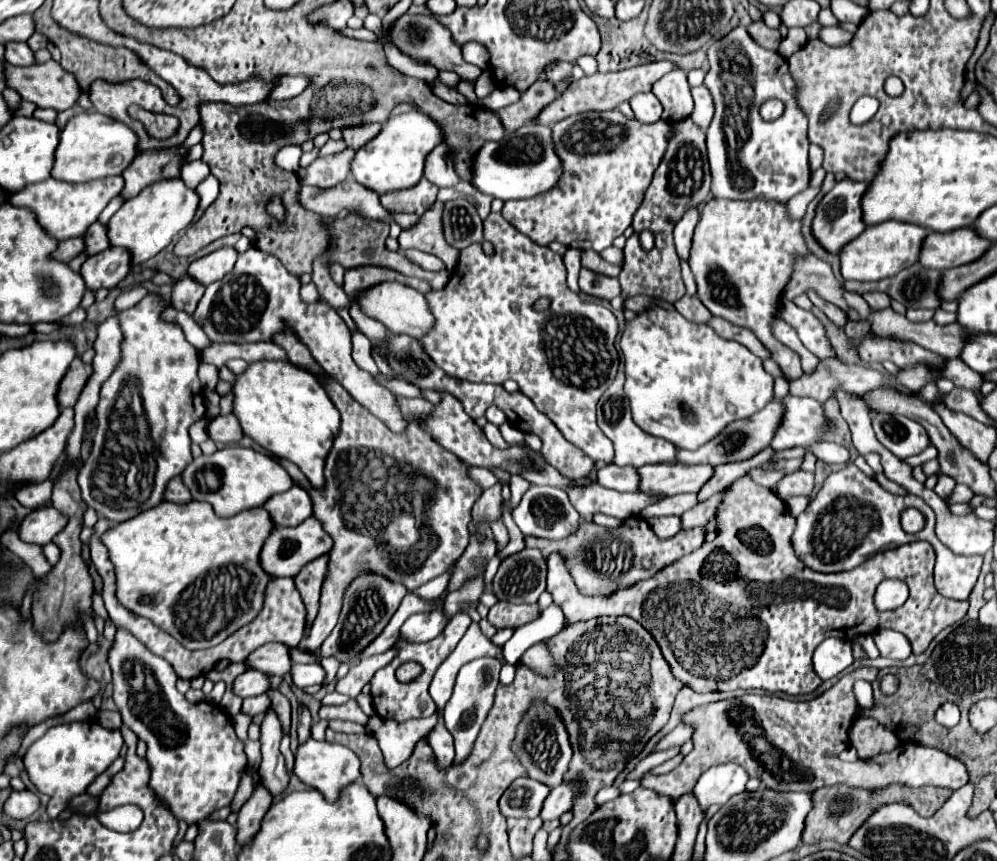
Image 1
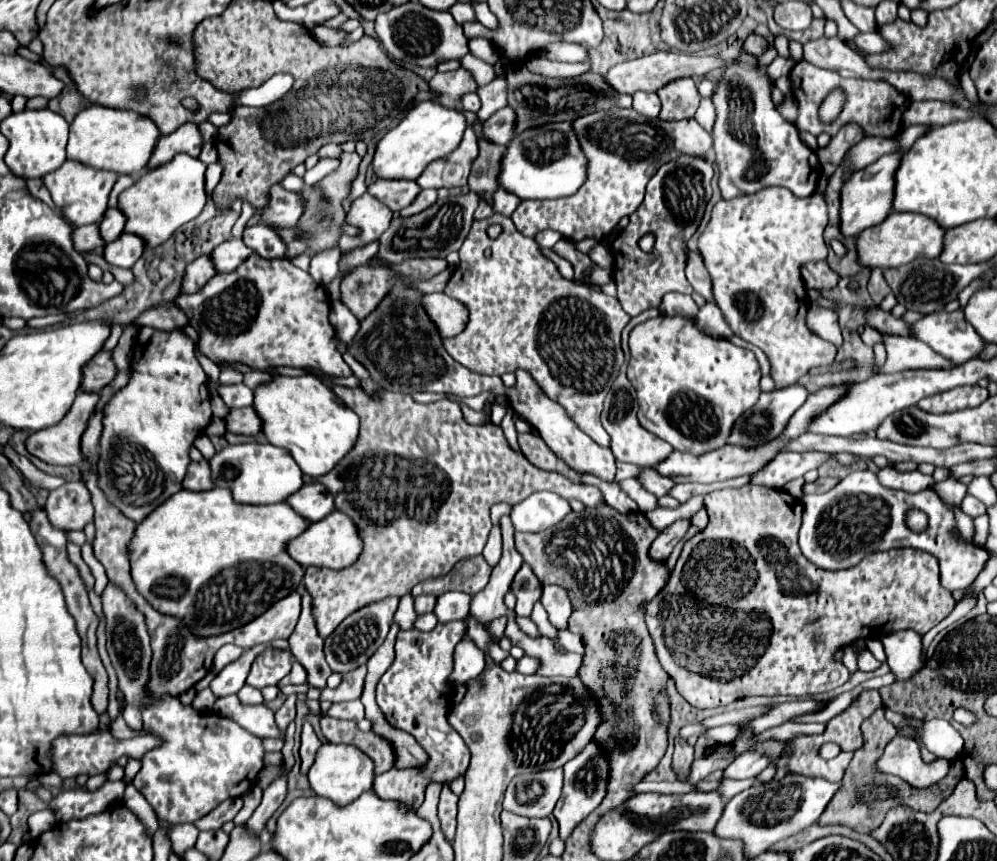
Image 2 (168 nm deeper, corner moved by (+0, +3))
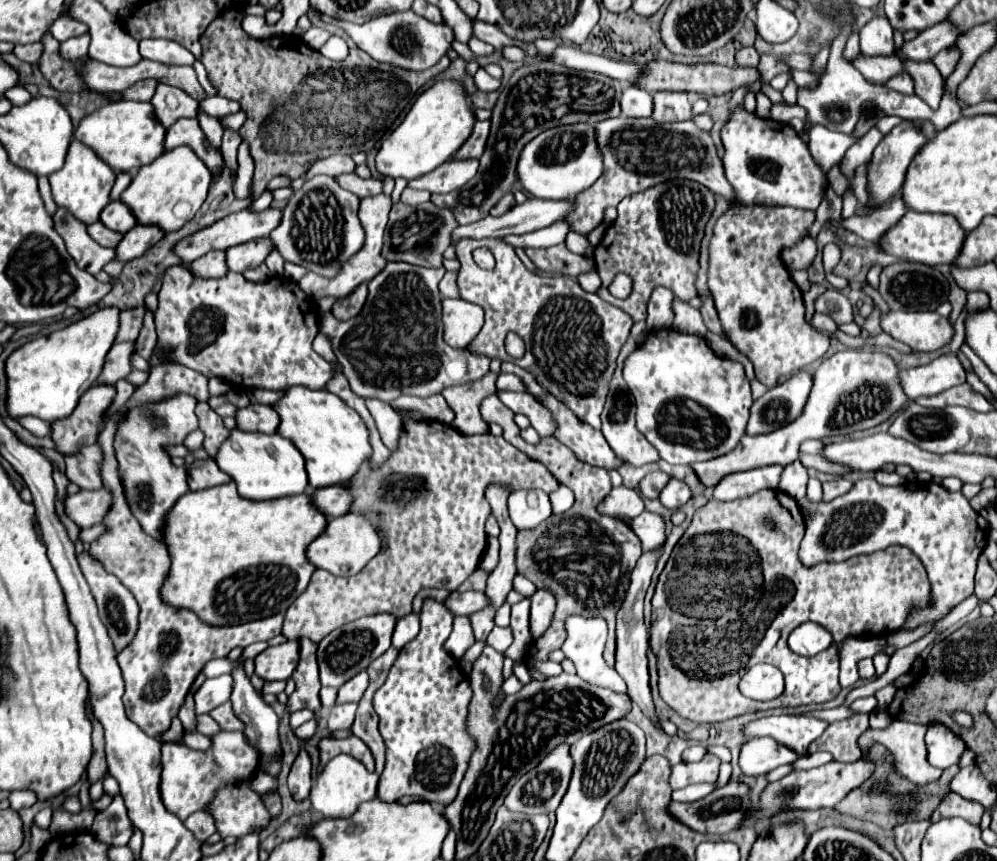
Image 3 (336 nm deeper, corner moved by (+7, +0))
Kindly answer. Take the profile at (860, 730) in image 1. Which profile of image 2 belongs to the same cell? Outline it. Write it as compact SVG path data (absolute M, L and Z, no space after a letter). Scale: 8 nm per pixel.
M875 710L863 724L861 724L861 732L863 732L863 746L855 752L855 758L851 762L851 766L847 768L845 776L843 776L843 786L839 788L839 792L831 798L831 804L827 804L823 816L819 818L821 826L829 826L829 824L843 824L849 826L857 832L869 832L873 828L877 828L885 816L885 812L903 802L909 804L913 810L923 810L923 812L933 812L951 792L964 775L964 766L960 759L953 761L951 772L947 778L943 778L941 782L929 786L929 788L915 788L911 784L907 784L905 780L897 778L897 776L887 776L875 770L875 760L883 754L883 748L889 744L889 740L895 738L897 730L895 726L885 720L883 710Z

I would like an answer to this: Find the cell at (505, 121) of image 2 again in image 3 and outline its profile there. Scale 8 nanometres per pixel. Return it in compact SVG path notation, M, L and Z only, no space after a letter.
M478 121L474 127L472 137L468 139L468 143L464 143L460 147L460 151L454 155L454 159L480 159L480 155L484 153L484 143L488 139L490 133L490 121Z

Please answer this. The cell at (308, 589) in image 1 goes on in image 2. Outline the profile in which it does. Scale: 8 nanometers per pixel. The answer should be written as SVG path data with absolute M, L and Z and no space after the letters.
M299 584L297 592L303 598L303 612L289 638L291 654L307 670L309 684L323 688L325 680L331 676L331 668L327 668L323 656L323 638L317 634L315 628L315 618L311 612L311 594L307 592L307 588L303 588L303 584Z

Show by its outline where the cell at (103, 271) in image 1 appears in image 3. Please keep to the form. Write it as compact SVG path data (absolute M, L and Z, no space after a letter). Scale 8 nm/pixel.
M136 225L134 229L130 229L124 239L120 241L120 245L116 247L118 253L118 261L132 261L140 255L144 255L152 245L156 245L160 239L164 237L164 231L160 231L160 227L144 227L144 225Z

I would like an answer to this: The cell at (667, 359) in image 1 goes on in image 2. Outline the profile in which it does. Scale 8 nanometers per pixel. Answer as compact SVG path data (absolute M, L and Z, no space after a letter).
M657 316L637 324L629 334L629 350L631 360L627 366L627 378L637 390L639 424L679 452L699 456L725 446L733 422L759 400L761 368L755 354L729 340L699 332L699 328L693 326L693 320L683 316Z

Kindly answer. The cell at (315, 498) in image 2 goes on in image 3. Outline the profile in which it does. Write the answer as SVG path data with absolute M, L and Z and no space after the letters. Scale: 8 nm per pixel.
M332 485L332 487L324 487L324 489L318 489L312 493L316 499L316 507L320 511L324 511L324 515L328 515L330 519L332 517L340 517L344 513L350 513L350 507L352 507L352 493L342 487L342 485Z

